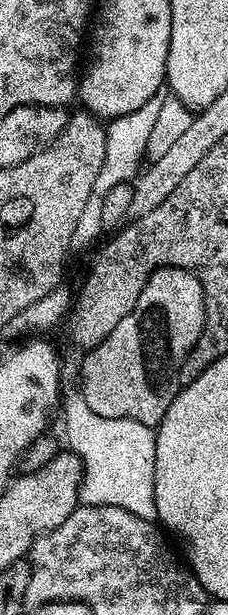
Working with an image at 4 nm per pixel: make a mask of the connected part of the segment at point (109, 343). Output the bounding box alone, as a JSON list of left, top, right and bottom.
[82,266,206,428]

